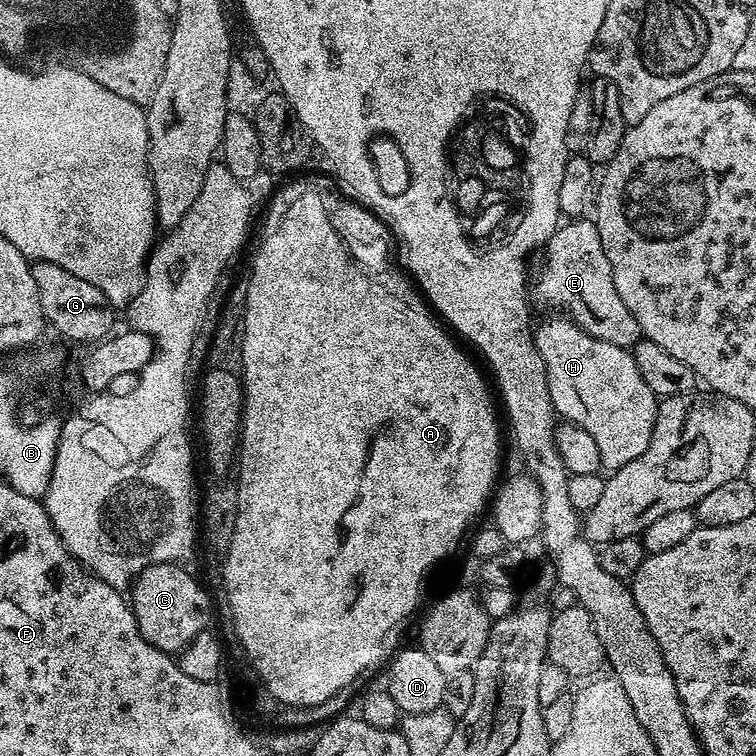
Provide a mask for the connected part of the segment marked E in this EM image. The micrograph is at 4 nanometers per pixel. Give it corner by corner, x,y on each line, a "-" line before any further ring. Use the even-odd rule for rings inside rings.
572,218
561,223
556,233
548,239
548,243
542,249
544,261
540,269
534,272
534,296
544,304
549,304
552,310
564,310
568,308
567,315
586,334
598,338
602,342
616,344
620,348
631,348
642,339
642,333
638,326
638,318
626,310
626,305
614,287
614,274
610,270
610,258
606,258
606,250
602,250
602,238
598,234
595,223
588,218

